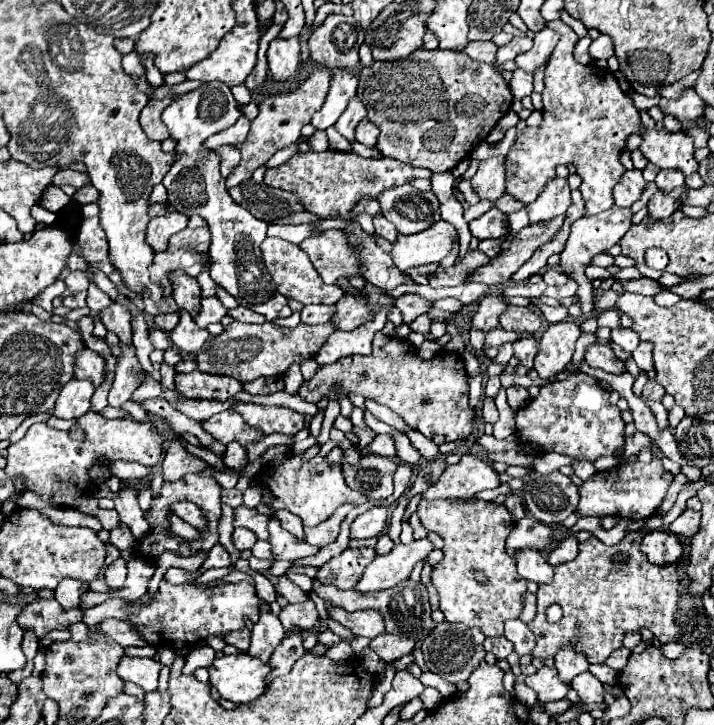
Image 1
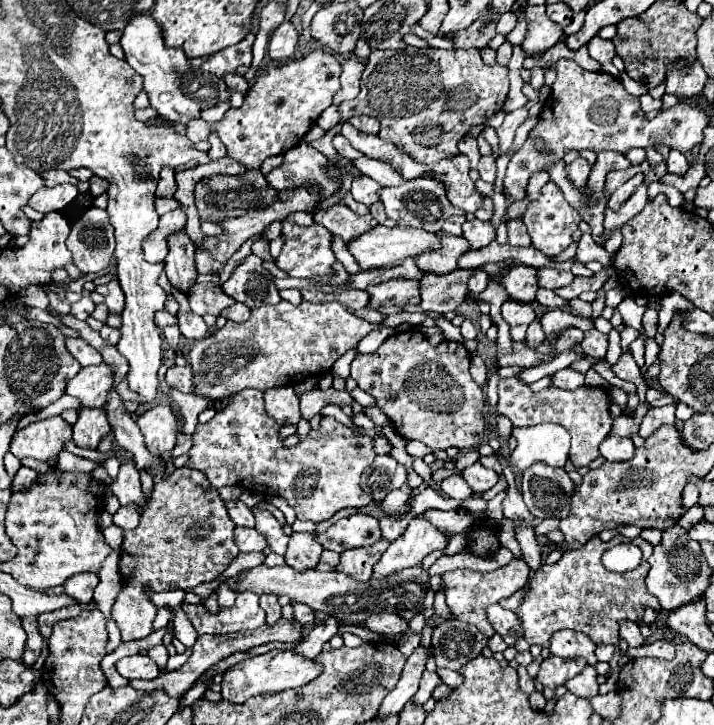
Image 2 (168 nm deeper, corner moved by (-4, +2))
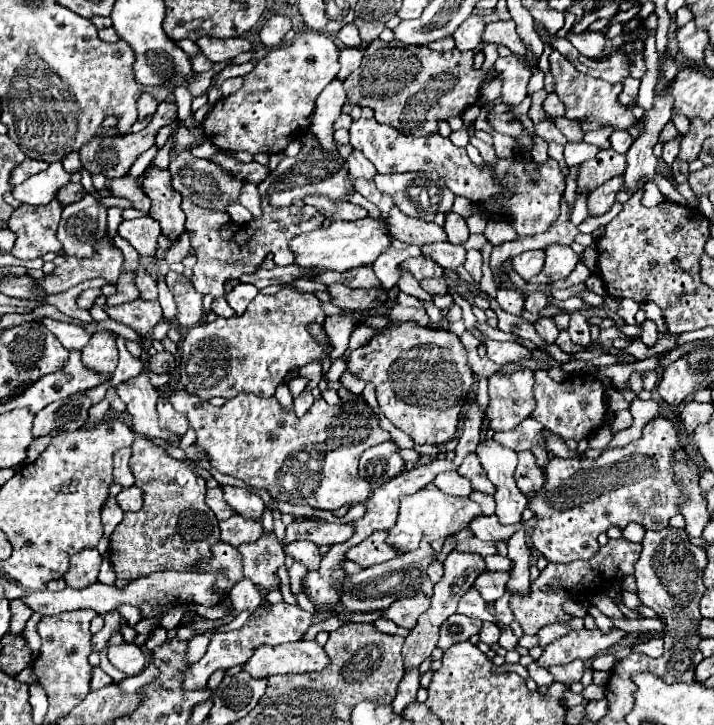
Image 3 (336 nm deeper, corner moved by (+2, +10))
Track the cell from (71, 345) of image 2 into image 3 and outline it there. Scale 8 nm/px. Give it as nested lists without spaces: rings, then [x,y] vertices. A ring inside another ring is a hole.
[[[40,319],[56,337],[58,341],[68,349],[84,349],[90,341],[90,333],[78,325],[72,325],[72,323],[64,323],[64,321],[54,321],[54,319]]]

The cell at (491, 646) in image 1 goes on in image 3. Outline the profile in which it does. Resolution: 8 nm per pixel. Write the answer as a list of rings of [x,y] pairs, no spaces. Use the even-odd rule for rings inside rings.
[[[486,621],[486,623],[482,625],[482,629],[480,629],[480,639],[482,639],[486,645],[494,645],[494,643],[498,641],[498,637],[500,637],[500,629],[496,627],[496,623]]]

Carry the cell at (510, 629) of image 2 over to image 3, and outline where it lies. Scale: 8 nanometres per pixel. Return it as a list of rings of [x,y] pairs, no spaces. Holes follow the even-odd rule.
[[[474,587],[460,599],[458,613],[468,615],[468,617],[476,617],[480,621],[494,621],[494,615],[492,615],[488,603],[482,599],[482,595]]]

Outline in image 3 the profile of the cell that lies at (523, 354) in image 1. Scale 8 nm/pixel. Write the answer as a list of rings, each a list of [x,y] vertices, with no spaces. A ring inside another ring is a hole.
[[[538,291],[538,293],[530,293],[530,295],[526,297],[526,305],[524,305],[524,309],[526,309],[528,313],[532,313],[532,315],[540,315],[540,311],[542,311],[546,305],[548,305],[546,295]]]

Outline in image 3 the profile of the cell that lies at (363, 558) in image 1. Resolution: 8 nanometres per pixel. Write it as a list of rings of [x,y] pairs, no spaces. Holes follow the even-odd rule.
[[[378,531],[378,533],[372,533],[366,541],[350,547],[346,551],[346,557],[354,563],[358,563],[360,567],[370,567],[370,565],[376,565],[376,563],[382,563],[382,561],[388,561],[392,557],[398,555],[396,549],[392,549],[388,543],[386,543],[386,535],[388,531]]]

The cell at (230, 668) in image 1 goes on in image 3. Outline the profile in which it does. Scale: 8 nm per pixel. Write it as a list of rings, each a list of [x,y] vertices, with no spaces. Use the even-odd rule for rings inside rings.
[[[296,641],[286,645],[262,645],[254,649],[254,657],[246,661],[244,671],[252,677],[266,679],[280,673],[310,673],[328,665],[324,649],[316,641]]]

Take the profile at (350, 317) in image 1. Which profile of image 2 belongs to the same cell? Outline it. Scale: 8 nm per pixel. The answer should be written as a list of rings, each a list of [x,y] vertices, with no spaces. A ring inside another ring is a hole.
[[[390,279],[366,291],[372,293],[372,301],[368,303],[370,309],[390,307],[390,305],[404,307],[420,303],[420,281],[414,279]]]

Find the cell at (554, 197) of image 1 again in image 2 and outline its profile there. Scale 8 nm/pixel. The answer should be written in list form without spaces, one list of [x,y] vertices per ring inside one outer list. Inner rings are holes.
[[[578,157],[578,159],[572,161],[570,165],[566,165],[566,173],[568,173],[570,181],[572,181],[576,187],[586,185],[590,171],[592,171],[592,165],[590,165],[586,159],[582,159],[582,157]]]

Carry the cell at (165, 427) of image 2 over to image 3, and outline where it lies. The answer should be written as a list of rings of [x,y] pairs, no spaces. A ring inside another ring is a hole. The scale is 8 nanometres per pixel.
[[[164,399],[158,401],[158,415],[160,415],[158,421],[160,421],[162,429],[166,429],[166,431],[170,431],[170,433],[174,433],[174,435],[186,433],[188,421],[186,421],[186,417],[184,417],[182,413],[178,413],[178,411],[170,405],[170,401],[164,401]]]

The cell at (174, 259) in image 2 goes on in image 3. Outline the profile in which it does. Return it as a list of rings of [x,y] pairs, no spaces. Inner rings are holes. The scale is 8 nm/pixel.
[[[146,169],[146,179],[142,183],[144,193],[152,199],[150,215],[158,219],[162,233],[170,241],[178,241],[180,235],[184,235],[184,211],[180,209],[180,193],[172,189],[170,183],[170,171],[160,169]]]

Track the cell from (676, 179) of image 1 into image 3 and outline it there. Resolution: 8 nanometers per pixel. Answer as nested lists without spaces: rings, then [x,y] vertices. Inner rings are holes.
[[[672,139],[672,141],[664,143],[662,159],[664,159],[668,165],[672,165],[672,163],[674,163],[674,159],[678,157],[678,151],[680,151],[680,141],[678,141],[678,139]]]

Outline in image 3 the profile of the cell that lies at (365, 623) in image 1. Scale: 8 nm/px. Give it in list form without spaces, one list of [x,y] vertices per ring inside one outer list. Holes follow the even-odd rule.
[[[418,593],[416,597],[410,597],[410,599],[400,599],[400,601],[394,601],[390,607],[382,609],[382,617],[394,621],[396,625],[400,627],[406,627],[406,629],[412,629],[416,625],[416,619],[430,607],[430,599],[424,597],[424,593]]]

